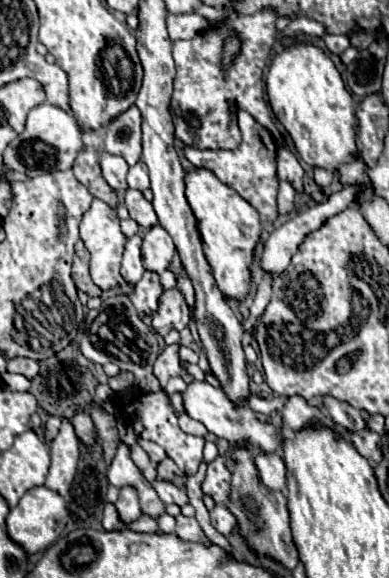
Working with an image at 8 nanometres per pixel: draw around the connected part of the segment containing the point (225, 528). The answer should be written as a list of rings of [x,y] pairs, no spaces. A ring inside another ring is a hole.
[[[216,503],[216,507],[210,511],[210,521],[222,535],[230,535],[232,527],[236,525],[236,517],[230,513],[226,505],[220,505],[220,503]]]

